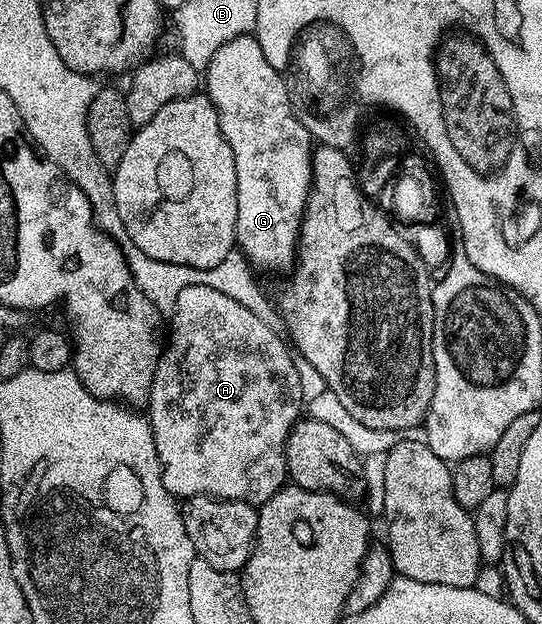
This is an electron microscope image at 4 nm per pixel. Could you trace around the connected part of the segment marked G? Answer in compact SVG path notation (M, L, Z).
M247 33L224 43L211 57L209 66L203 71L203 90L217 109L219 128L235 156L236 245L249 261L250 267L258 271L288 271L299 258L301 222L305 219L305 205L309 203L309 190L313 187L315 142L310 138L307 128L303 128L293 114L285 77L278 72L274 63L267 60L267 56L263 56L263 48L259 48L256 37Z

